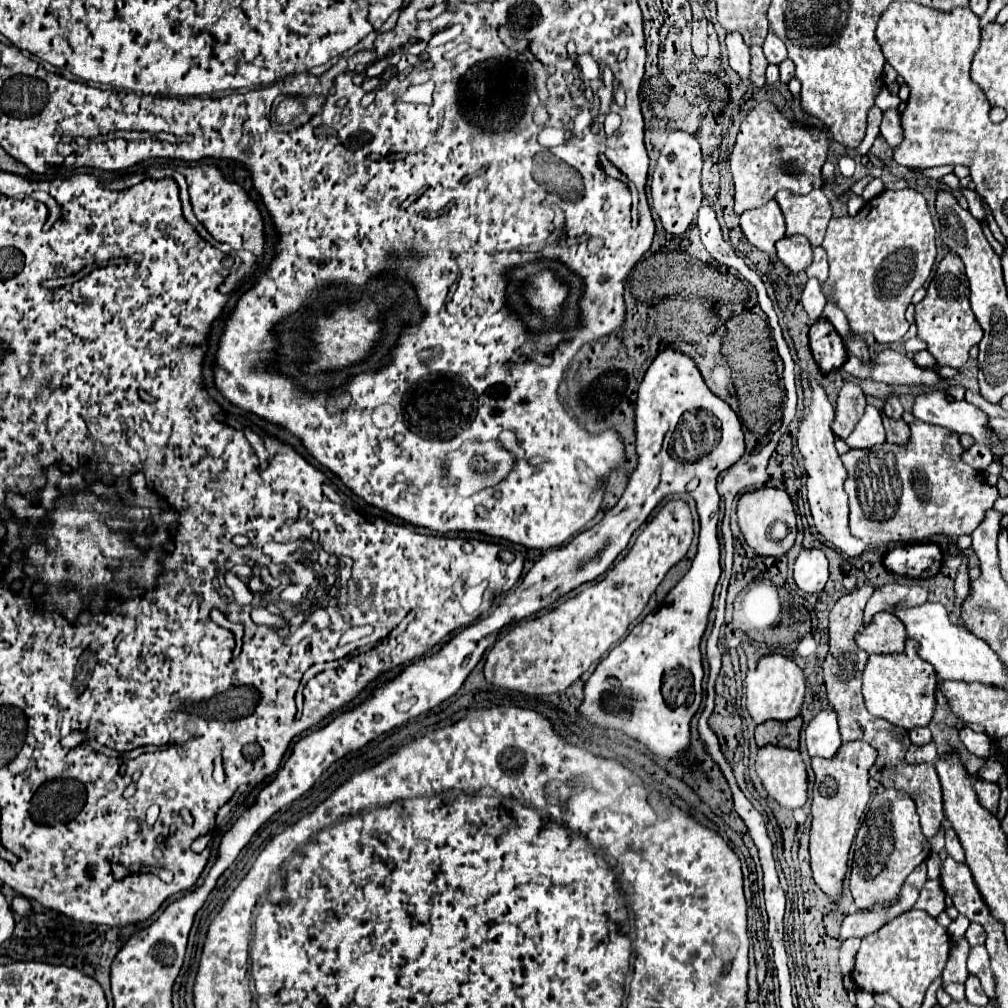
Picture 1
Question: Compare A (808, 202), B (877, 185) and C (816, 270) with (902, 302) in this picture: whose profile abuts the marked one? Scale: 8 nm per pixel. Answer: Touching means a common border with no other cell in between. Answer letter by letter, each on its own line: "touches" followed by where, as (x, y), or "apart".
A: touches (825, 231)
B: touches (875, 196)
C: touches (827, 263)

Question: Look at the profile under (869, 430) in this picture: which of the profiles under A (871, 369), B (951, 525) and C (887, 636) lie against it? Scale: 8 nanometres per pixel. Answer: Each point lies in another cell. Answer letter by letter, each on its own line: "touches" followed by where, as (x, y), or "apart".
A: apart
B: touches (866, 449)
C: apart

